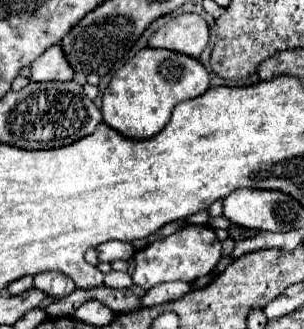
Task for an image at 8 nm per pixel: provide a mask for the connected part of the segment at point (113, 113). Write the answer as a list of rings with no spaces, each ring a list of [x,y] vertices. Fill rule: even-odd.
[[[141,49],[119,71],[113,73],[103,93],[103,121],[131,139],[149,139],[169,121],[177,103],[195,99],[209,87],[209,73],[199,59],[165,49]]]

